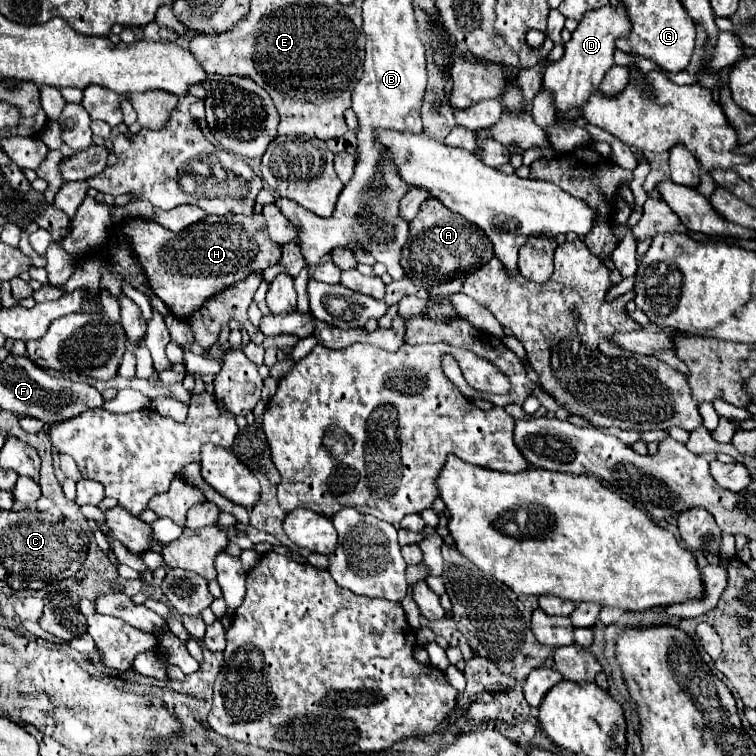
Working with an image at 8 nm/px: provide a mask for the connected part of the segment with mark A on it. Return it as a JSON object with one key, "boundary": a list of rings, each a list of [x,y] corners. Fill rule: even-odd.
{"boundary":[[[429,198],[421,206],[419,214],[409,222],[409,232],[411,242],[403,248],[401,266],[405,274],[423,288],[435,288],[439,284],[465,278],[495,254],[487,234],[483,234],[479,226],[473,226],[463,220],[463,216],[443,208],[443,204],[439,204],[435,198]]]}

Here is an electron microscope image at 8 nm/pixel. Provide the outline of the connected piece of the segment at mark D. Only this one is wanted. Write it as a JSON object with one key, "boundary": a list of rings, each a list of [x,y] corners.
{"boundary":[[[609,4],[587,12],[583,20],[579,22],[577,30],[571,34],[571,40],[563,46],[563,58],[547,66],[545,70],[545,80],[543,80],[543,92],[553,96],[555,102],[555,114],[565,114],[571,108],[581,108],[591,92],[597,90],[601,84],[607,68],[611,68],[613,62],[613,50],[615,50],[615,40],[627,36],[631,30],[631,24],[625,16],[623,8],[611,8]]]}

